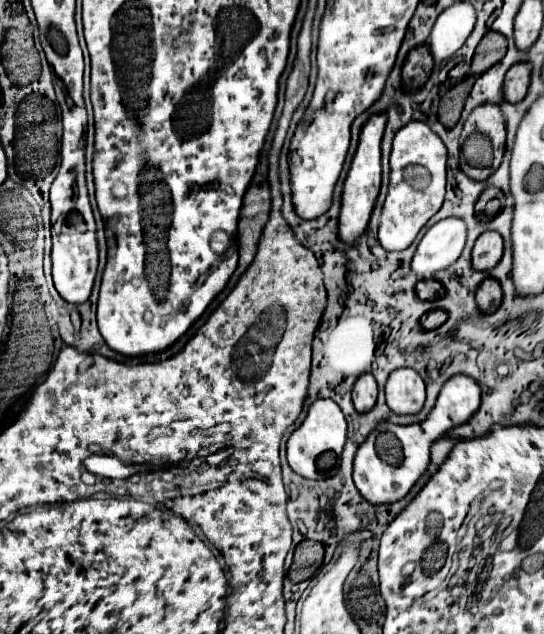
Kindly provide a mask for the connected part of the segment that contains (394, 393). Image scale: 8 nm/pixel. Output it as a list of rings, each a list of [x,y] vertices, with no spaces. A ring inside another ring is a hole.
[[[398,368],[386,382],[386,404],[394,414],[416,414],[424,406],[424,380],[410,368]]]

